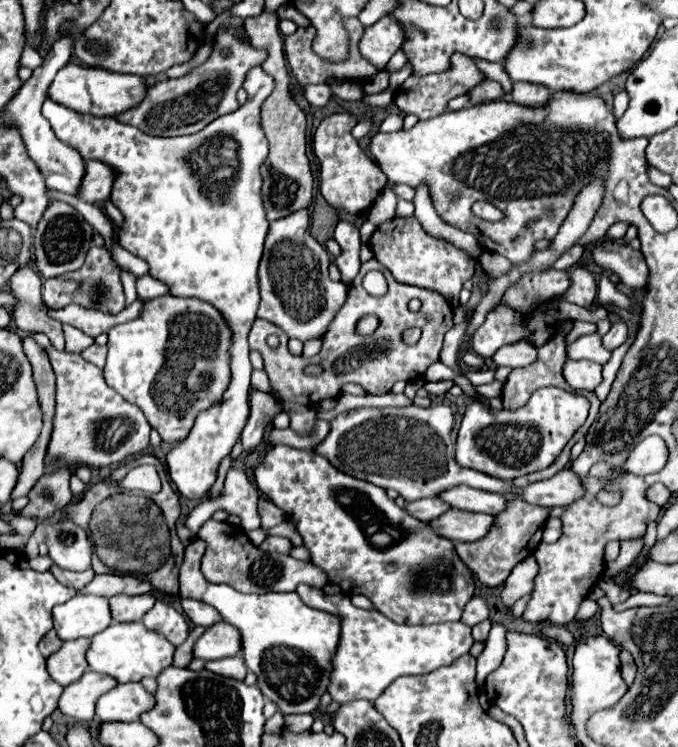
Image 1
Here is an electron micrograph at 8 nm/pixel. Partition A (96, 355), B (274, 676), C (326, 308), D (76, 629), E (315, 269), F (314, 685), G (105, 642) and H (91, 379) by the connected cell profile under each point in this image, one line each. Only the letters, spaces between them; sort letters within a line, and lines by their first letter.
A
B F
C E
D
G
H

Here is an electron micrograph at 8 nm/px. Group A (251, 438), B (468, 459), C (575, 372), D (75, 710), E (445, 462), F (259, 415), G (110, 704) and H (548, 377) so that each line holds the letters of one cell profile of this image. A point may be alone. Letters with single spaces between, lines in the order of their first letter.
A F
B
C
D
E
G
H

